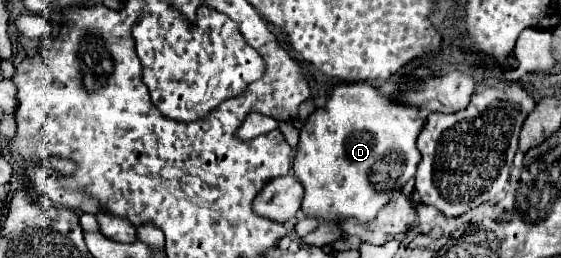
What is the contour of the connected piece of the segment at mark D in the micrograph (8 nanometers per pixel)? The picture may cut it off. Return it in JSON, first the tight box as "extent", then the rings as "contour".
{"extent":[292,83,424,223],"contour":[[[340,83],[340,85],[336,85],[336,87],[332,89],[326,105],[324,105],[322,109],[316,109],[316,111],[308,117],[304,129],[300,131],[300,141],[298,141],[298,149],[296,149],[296,157],[294,157],[294,165],[292,165],[292,167],[294,167],[296,177],[298,177],[298,179],[302,181],[302,185],[304,185],[304,207],[302,207],[304,215],[318,217],[318,219],[326,219],[326,221],[336,221],[336,223],[340,223],[340,221],[344,221],[344,219],[350,219],[350,217],[354,217],[354,219],[358,219],[358,221],[370,221],[370,219],[374,219],[376,213],[390,201],[390,197],[392,197],[392,193],[394,193],[394,185],[398,185],[400,181],[402,181],[402,185],[404,185],[410,177],[414,177],[416,167],[418,167],[418,163],[420,163],[420,151],[418,151],[418,147],[416,147],[416,137],[418,137],[418,133],[422,131],[422,127],[424,127],[424,119],[418,115],[418,107],[400,103],[400,101],[396,101],[396,99],[390,99],[388,95],[380,95],[378,89],[376,89],[372,83]]]}

